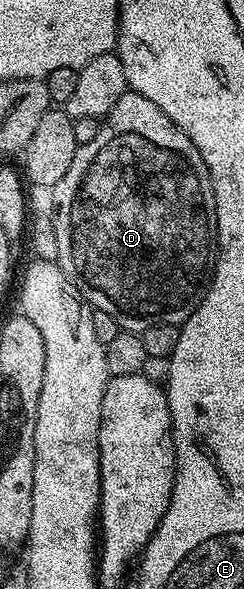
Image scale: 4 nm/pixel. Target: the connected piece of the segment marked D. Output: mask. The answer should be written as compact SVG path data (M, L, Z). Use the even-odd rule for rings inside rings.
M127 91L114 102L114 110L110 110L107 116L103 117L98 135L85 144L77 147L74 154L74 162L70 162L70 170L62 174L62 182L58 182L53 188L55 204L53 230L57 236L57 258L55 263L60 265L60 269L74 282L74 286L80 291L81 296L88 301L92 308L106 310L114 322L120 324L121 329L126 332L135 332L137 334L144 332L150 326L155 324L175 324L177 326L184 323L190 314L200 304L200 298L208 292L212 284L212 271L216 268L216 199L214 190L210 182L210 174L206 162L198 154L194 142L186 138L150 98L142 98L142 94L134 91Z

